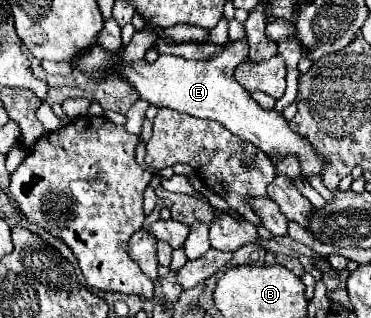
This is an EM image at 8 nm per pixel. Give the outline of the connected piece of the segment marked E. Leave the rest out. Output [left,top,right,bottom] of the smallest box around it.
[119,37,325,175]

